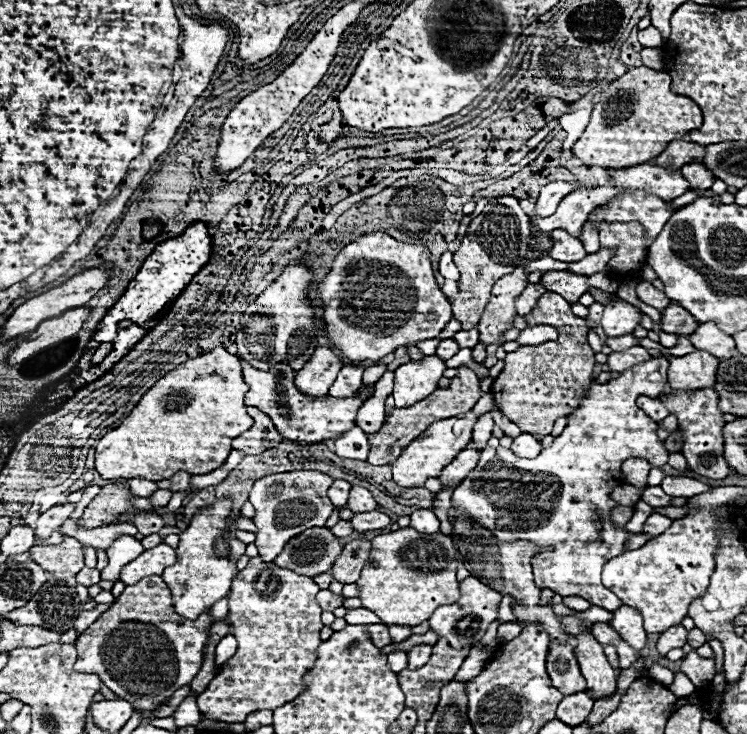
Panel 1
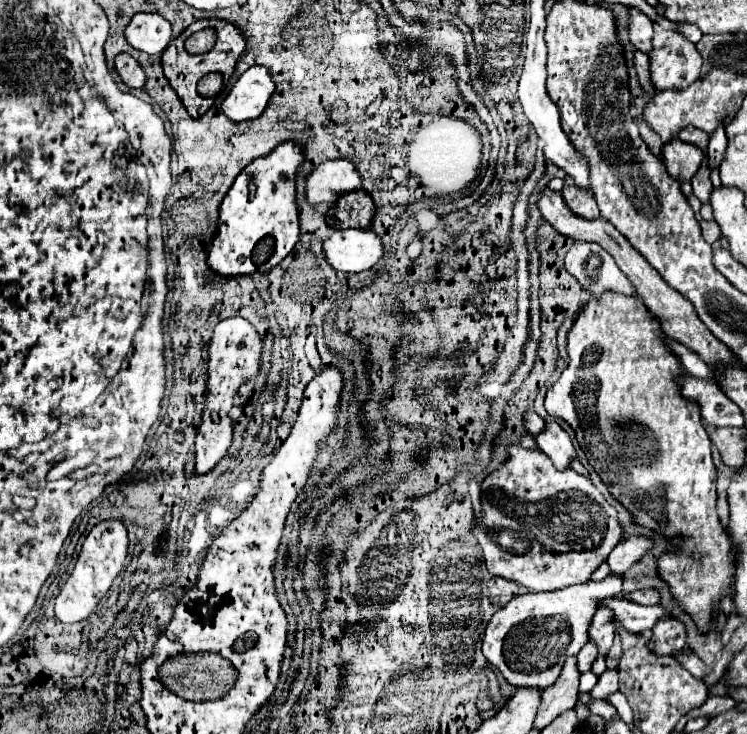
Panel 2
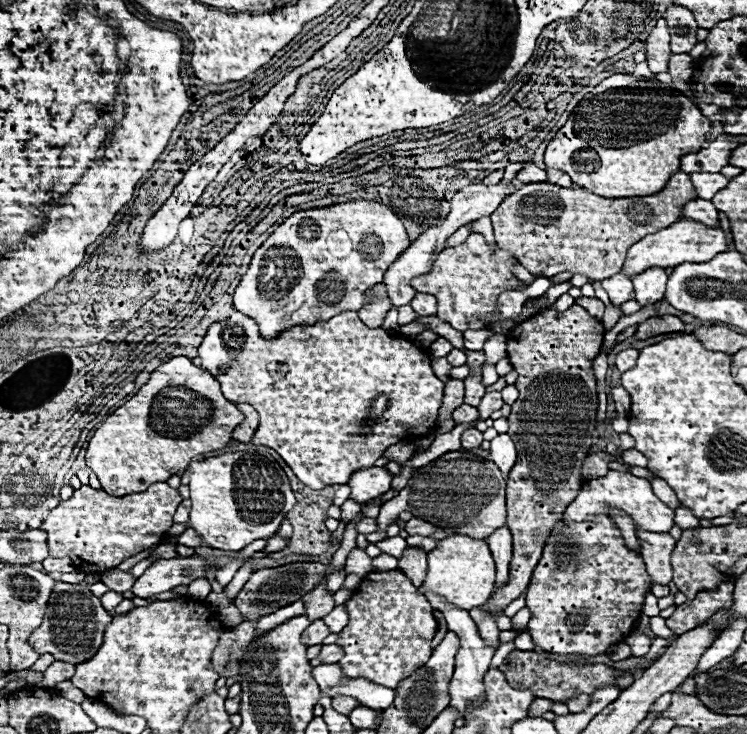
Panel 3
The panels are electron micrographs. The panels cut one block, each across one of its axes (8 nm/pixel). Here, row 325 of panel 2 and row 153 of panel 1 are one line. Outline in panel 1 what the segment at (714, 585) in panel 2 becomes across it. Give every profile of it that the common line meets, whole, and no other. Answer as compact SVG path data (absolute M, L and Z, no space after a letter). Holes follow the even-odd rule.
M640 66L630 68L624 76L610 82L600 102L592 110L590 124L572 152L586 166L628 168L648 162L660 154L668 142L682 138L686 132L702 126L702 110L686 96L670 92L670 74Z

